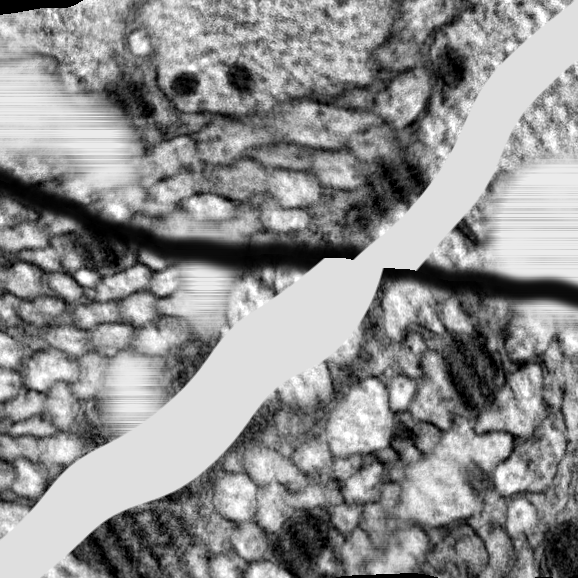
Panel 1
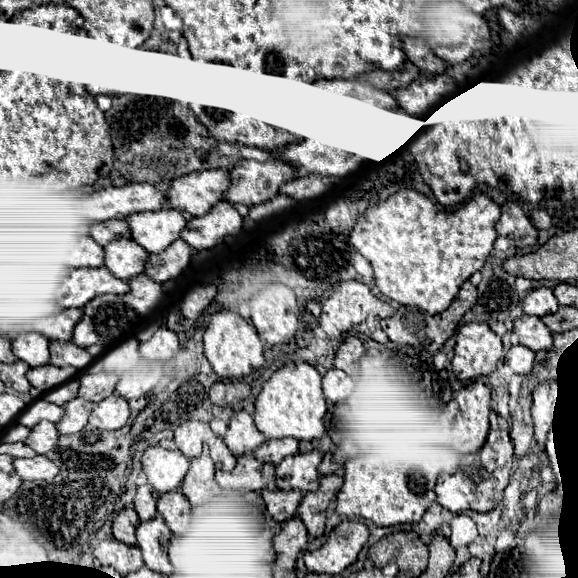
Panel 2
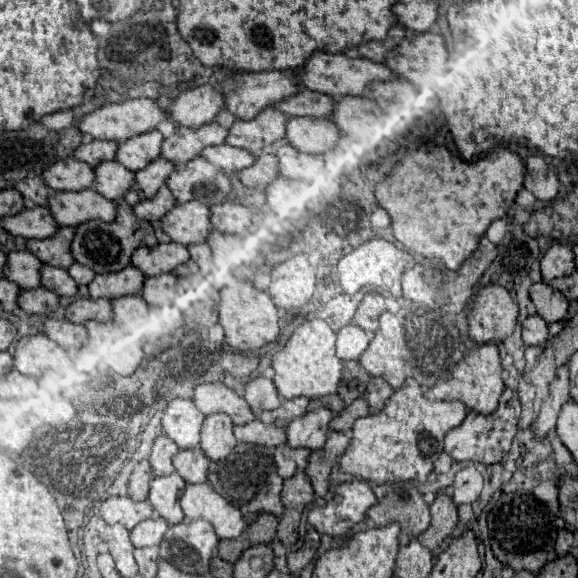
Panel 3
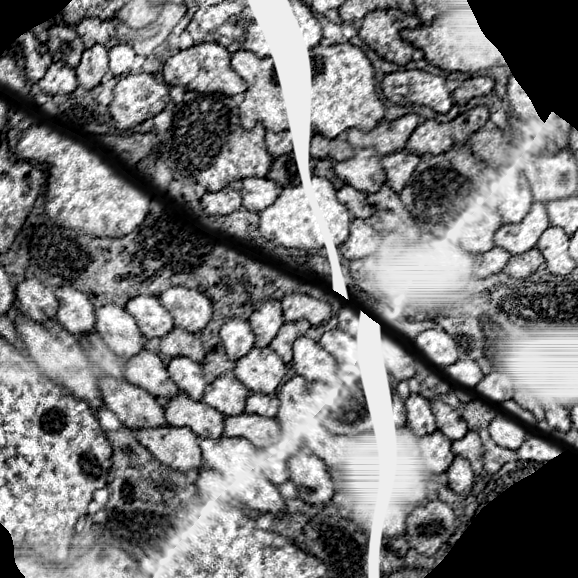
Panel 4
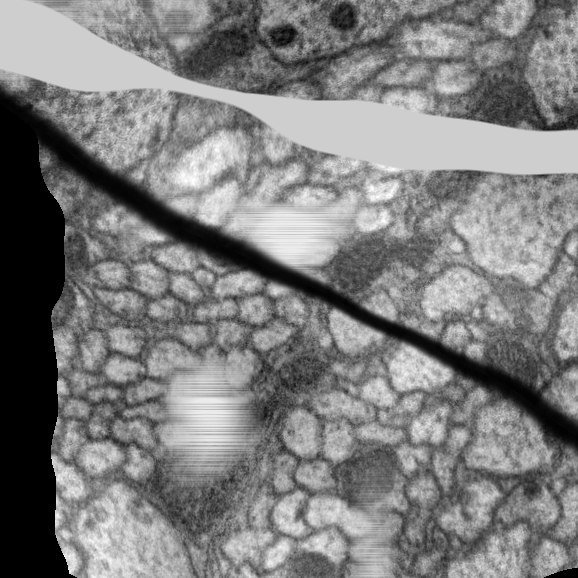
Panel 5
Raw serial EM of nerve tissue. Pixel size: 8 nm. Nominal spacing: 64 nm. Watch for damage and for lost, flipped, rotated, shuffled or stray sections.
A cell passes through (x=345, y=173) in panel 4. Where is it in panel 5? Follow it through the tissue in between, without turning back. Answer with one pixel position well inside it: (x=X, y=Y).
(x=431, y=427)

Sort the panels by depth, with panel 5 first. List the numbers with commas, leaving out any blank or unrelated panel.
5, 3, 1, 2, 4

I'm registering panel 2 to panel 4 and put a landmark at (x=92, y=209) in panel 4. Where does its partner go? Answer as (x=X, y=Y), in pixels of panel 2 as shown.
(x=387, y=220)

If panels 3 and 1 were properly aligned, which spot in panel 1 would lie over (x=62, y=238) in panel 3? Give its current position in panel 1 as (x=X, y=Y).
(x=68, y=245)

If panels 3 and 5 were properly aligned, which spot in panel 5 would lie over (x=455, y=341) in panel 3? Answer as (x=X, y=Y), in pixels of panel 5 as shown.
(x=537, y=364)

